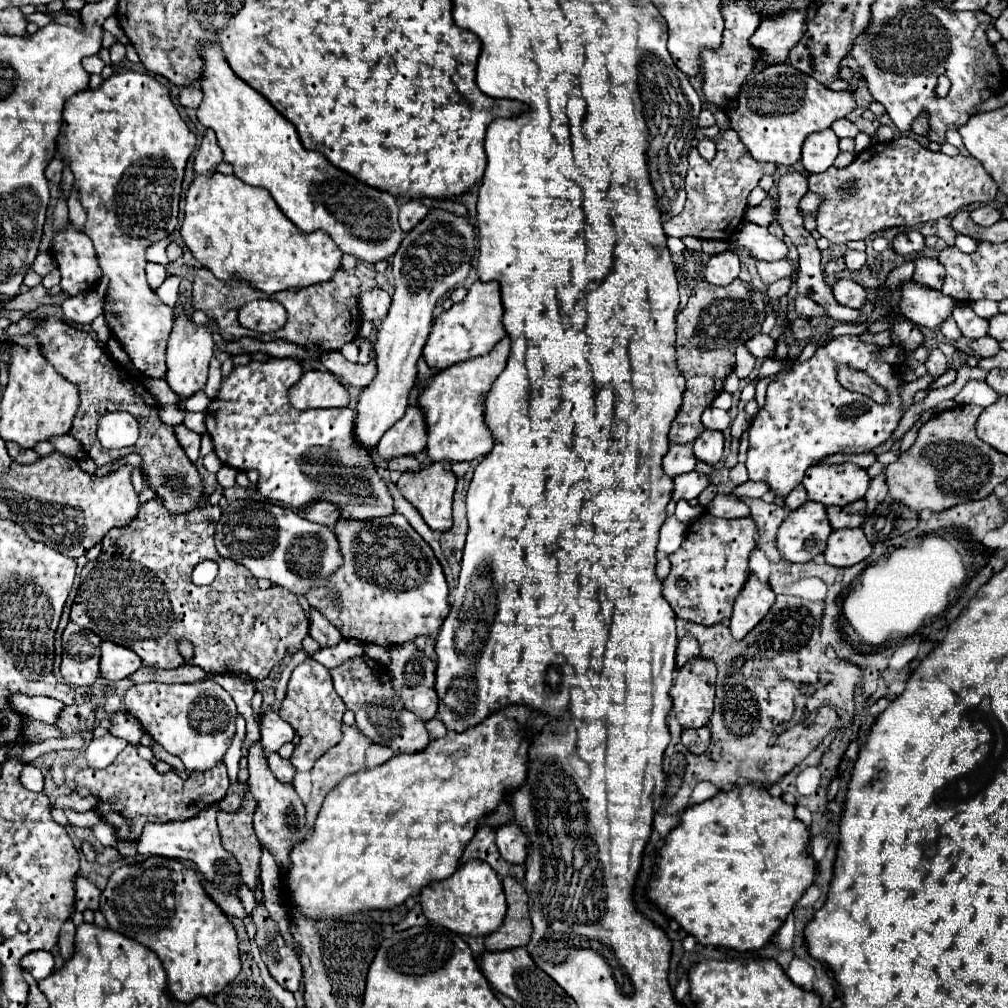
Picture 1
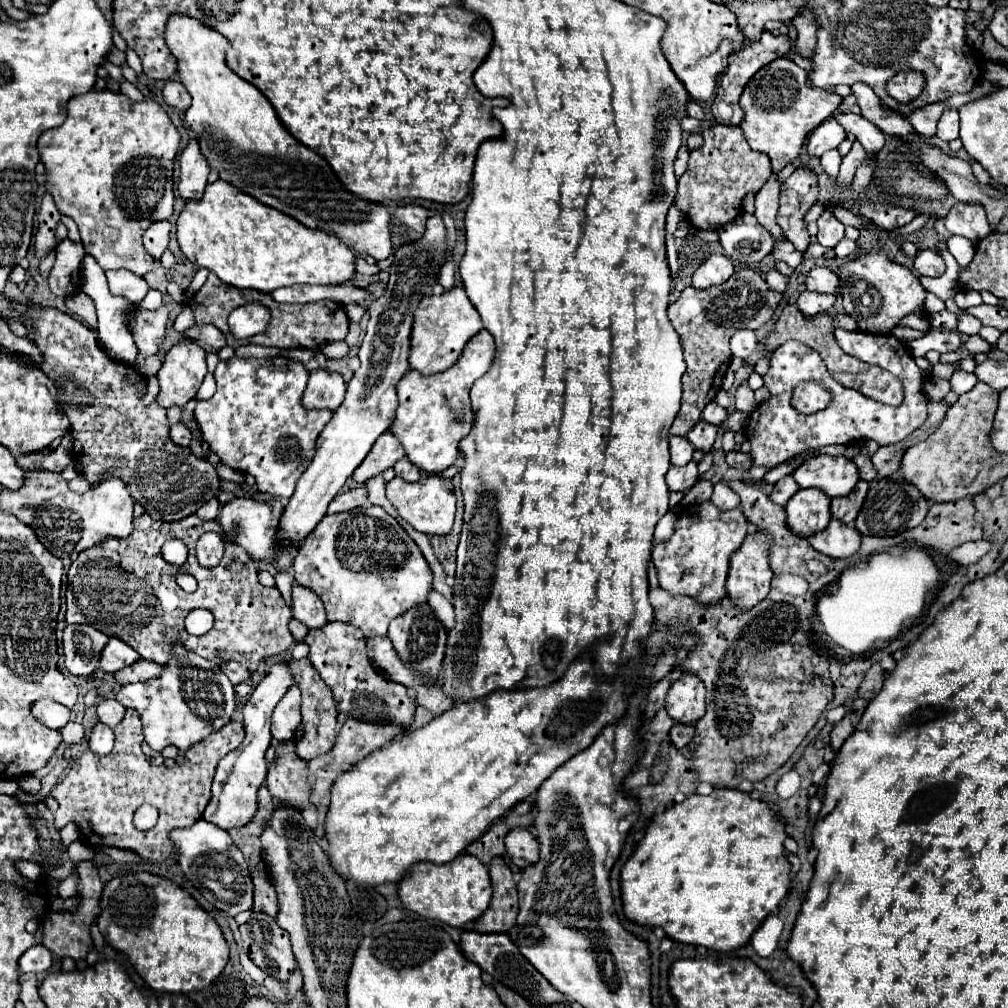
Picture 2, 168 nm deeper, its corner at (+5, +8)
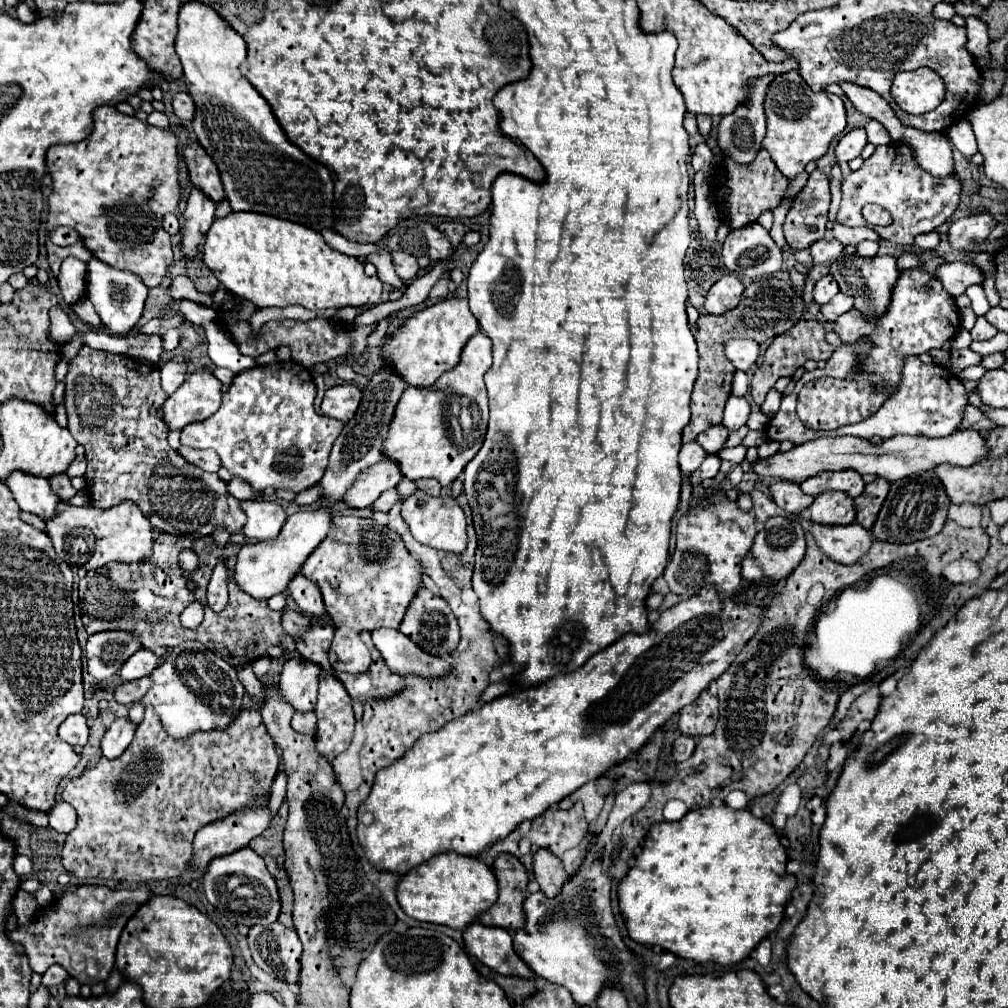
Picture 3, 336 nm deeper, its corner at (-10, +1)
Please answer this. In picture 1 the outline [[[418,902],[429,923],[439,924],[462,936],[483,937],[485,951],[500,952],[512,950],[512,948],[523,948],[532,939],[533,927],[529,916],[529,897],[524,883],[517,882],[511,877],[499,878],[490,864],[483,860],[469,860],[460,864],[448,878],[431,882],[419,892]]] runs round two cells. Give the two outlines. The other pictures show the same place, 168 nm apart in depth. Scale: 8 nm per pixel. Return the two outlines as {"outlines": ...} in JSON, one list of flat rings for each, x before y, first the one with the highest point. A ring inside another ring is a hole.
{"outlines":[[[479,859,460,864,448,878,422,888,418,902,429,923,439,924,462,936,485,937,502,927,506,919,507,902,501,878,490,864]],[[515,878,501,879,506,895,506,919,502,927,483,937,485,951,500,952,523,948,532,939,533,927,529,916,529,897,524,883]]]}

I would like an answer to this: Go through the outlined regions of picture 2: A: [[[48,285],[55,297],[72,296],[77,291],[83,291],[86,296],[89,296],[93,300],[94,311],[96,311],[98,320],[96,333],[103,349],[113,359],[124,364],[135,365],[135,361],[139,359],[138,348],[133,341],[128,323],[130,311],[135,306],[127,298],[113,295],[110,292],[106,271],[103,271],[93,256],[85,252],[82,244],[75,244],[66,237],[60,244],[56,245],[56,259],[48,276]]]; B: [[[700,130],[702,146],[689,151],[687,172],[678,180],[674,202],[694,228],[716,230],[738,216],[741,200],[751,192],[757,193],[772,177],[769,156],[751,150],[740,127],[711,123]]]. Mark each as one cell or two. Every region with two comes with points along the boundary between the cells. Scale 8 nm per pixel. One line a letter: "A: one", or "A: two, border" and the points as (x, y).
A: two, border (85, 252), (81, 256), (79, 266), (81, 277), (80, 290)
B: one

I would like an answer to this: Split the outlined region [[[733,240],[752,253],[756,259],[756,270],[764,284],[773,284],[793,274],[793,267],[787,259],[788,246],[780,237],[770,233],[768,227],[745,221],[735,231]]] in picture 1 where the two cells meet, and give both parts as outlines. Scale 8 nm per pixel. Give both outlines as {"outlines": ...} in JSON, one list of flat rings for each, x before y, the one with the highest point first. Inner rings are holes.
{"outlines":[[[745,221,739,225,733,240,747,248,753,258,765,261,785,260,789,254,788,246,780,237,770,233,768,227]],[[756,259,756,270,764,284,770,285,777,280,793,274,793,267,788,259,778,261,765,261]]]}

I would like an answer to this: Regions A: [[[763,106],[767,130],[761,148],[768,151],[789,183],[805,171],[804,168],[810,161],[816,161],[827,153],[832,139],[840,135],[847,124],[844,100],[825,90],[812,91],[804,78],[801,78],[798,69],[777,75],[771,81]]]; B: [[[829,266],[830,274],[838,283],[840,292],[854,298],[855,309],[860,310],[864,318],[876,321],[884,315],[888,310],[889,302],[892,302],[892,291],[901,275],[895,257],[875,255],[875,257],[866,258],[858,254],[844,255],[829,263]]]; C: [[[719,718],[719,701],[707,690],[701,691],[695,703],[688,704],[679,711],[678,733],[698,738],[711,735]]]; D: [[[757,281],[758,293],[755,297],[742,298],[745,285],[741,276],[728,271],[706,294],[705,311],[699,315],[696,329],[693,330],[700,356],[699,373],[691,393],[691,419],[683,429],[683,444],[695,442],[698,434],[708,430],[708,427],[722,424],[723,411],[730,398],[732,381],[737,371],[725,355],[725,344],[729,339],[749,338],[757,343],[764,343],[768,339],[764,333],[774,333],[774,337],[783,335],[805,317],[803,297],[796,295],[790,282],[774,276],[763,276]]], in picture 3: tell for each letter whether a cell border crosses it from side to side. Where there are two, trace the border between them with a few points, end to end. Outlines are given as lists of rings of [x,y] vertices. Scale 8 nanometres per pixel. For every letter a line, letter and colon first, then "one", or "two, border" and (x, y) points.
A: one
B: one
C: one
D: two, border (741, 297), (735, 306), (722, 313), (716, 314), (704, 311)

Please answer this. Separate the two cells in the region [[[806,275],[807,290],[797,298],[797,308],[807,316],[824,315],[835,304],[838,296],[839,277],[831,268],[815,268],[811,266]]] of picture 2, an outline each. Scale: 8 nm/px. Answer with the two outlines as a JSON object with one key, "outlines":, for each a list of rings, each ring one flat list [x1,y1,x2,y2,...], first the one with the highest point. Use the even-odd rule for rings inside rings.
{"outlines":[[[811,266,809,274,806,275,805,286,807,290,822,293,838,293,839,277,831,268,815,268]],[[805,290,797,298,797,308,807,316,824,315,835,304,838,293,822,293]]]}

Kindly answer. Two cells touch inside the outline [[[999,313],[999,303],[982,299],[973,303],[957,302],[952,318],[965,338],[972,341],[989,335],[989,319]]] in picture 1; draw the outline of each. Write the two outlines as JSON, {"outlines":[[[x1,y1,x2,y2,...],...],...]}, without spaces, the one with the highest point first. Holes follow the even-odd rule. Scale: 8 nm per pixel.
{"outlines":[[[982,299,971,303,971,308,977,316,989,320,999,313,999,303,992,300]],[[957,302,951,317,965,338,973,341,989,335,989,320,977,316,971,308,971,303]]]}

